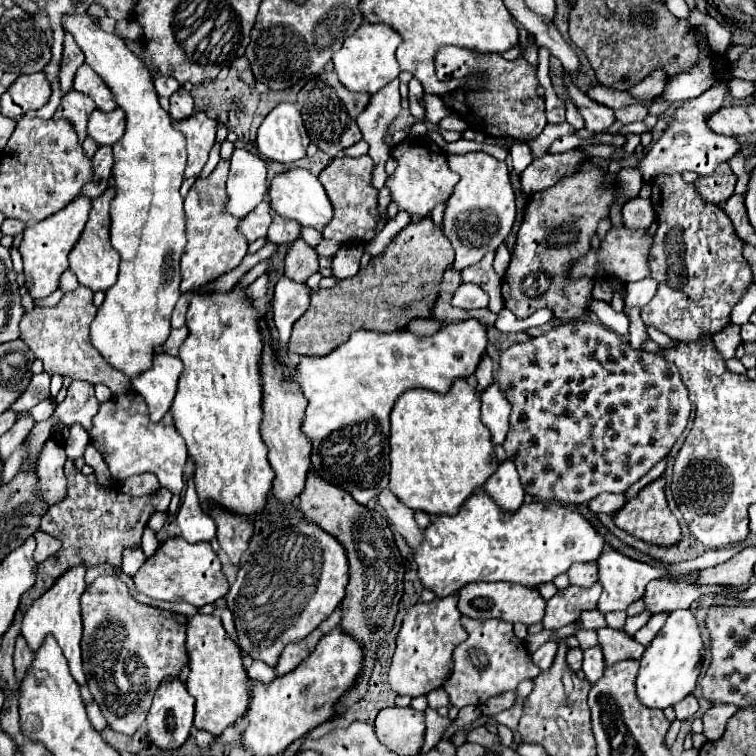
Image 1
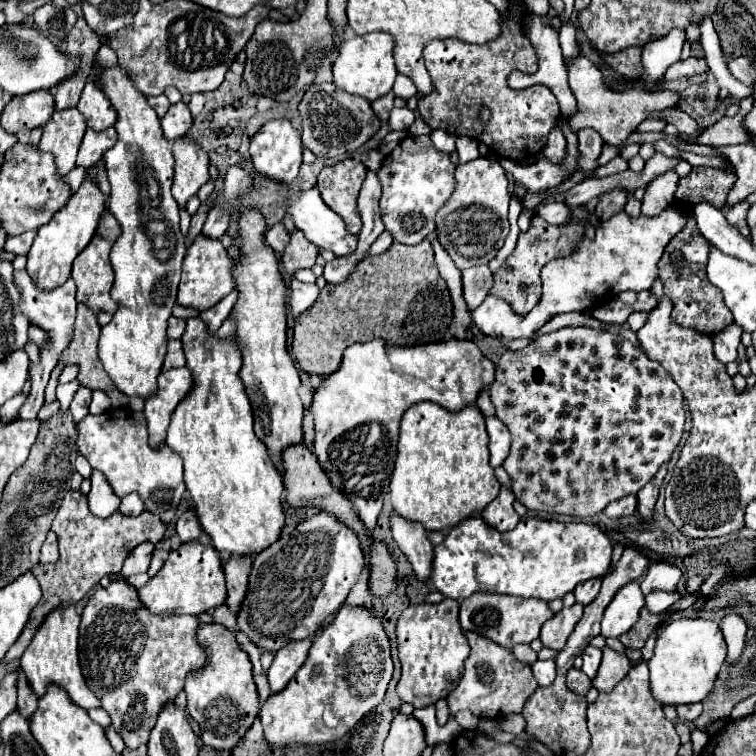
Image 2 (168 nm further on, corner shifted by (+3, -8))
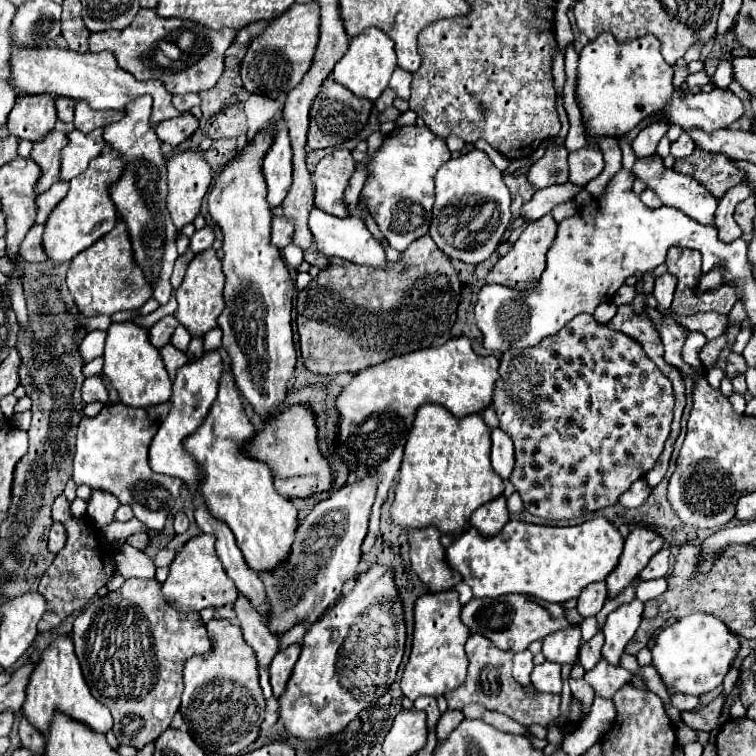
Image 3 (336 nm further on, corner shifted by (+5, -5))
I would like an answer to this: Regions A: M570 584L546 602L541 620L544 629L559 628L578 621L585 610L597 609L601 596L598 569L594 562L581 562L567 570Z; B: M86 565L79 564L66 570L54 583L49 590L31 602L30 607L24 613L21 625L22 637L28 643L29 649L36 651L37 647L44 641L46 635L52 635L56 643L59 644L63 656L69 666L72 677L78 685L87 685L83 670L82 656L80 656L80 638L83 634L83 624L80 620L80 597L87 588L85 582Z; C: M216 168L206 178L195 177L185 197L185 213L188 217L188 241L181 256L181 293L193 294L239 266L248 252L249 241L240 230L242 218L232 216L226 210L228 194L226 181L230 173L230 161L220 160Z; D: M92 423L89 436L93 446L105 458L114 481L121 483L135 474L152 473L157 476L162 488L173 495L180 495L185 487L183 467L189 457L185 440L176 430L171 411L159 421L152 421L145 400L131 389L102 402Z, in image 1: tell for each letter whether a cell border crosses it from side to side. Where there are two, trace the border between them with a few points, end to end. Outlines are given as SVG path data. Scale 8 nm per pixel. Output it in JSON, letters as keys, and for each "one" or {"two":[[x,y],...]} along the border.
{"A":{"two":[[597,581],[589,587],[570,584]]},"B":"one","C":"one","D":"one"}

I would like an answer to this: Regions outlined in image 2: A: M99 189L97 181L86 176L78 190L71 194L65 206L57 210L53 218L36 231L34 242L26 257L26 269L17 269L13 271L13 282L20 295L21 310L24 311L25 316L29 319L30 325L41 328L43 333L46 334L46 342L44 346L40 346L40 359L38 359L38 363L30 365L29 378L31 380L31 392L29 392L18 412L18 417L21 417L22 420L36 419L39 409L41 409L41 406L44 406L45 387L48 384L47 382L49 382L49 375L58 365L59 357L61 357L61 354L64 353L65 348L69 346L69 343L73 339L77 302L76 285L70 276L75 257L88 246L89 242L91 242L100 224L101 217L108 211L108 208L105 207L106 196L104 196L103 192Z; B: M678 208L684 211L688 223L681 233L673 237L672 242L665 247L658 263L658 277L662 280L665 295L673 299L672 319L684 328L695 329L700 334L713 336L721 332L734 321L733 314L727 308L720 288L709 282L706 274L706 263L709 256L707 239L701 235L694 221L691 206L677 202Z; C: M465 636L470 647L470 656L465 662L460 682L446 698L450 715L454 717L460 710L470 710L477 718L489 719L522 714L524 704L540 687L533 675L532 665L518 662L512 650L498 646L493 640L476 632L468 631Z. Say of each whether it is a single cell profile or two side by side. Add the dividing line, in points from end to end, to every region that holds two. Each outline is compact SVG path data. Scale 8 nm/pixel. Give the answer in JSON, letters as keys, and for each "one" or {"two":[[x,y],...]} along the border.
{"A":{"two":[[26,268],[26,272],[42,289],[55,288],[69,276]]},"B":"one","C":"one"}

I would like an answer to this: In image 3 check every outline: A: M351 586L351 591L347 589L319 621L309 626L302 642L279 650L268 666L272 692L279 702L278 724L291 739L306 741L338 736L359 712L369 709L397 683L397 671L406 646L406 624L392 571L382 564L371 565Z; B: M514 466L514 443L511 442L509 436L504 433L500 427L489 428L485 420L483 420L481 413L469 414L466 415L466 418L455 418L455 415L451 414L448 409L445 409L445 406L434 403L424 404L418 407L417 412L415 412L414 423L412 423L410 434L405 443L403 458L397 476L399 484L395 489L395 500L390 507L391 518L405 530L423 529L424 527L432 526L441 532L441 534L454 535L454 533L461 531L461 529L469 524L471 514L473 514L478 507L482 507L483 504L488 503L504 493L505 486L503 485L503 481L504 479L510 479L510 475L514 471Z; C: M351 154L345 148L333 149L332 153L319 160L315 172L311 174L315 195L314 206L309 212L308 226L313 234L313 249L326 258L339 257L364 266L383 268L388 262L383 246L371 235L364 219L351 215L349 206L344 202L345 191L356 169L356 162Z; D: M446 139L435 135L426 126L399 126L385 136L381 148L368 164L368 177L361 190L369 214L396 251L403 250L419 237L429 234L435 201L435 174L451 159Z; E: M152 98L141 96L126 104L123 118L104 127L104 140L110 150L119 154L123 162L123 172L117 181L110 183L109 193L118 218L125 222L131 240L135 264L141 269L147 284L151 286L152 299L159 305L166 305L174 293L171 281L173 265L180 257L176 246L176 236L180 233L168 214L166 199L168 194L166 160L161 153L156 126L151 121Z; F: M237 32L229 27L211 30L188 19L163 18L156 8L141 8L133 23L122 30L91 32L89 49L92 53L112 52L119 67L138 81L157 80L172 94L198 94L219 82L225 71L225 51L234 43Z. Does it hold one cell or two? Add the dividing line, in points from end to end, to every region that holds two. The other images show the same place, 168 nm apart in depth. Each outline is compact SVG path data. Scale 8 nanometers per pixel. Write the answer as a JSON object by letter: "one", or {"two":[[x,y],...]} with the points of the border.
{"A":{"two":[[300,643],[298,659],[292,666],[291,674],[286,680],[284,689],[278,698]]},"B":{"two":[[491,428],[489,432],[491,441],[489,449],[490,465],[503,480]]},"C":{"two":[[314,206],[316,205],[330,214],[341,217],[350,214]]},"D":"one","E":"one","F":"one"}

